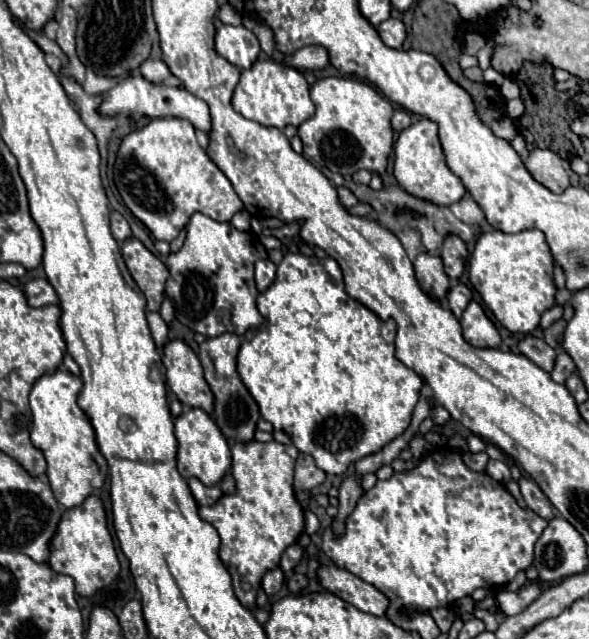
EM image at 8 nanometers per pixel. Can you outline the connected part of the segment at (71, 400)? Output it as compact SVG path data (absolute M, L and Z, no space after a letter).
M59 367L55 373L39 377L29 393L29 405L33 413L31 443L43 451L51 491L67 509L81 505L93 491L101 489L107 477L107 463L97 451L93 427L89 427L89 421L77 407L77 391L81 391L81 379Z

